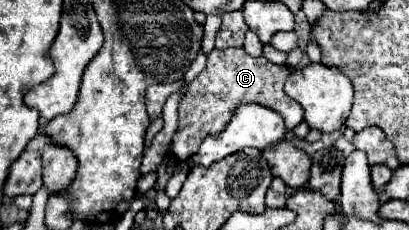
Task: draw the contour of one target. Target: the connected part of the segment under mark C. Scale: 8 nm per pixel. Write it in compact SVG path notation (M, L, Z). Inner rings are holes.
M230 47L222 51L214 49L212 53L208 53L204 71L182 93L178 105L178 129L170 143L170 155L176 161L188 161L198 153L200 143L208 135L218 135L224 131L240 103L258 103L262 107L268 107L280 113L290 129L296 127L298 123L302 123L304 111L282 89L288 77L290 71L286 65L270 63L264 57L252 57L242 47Z

